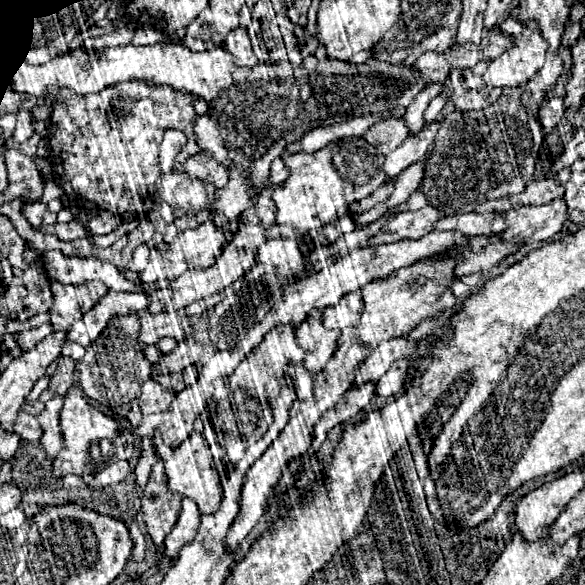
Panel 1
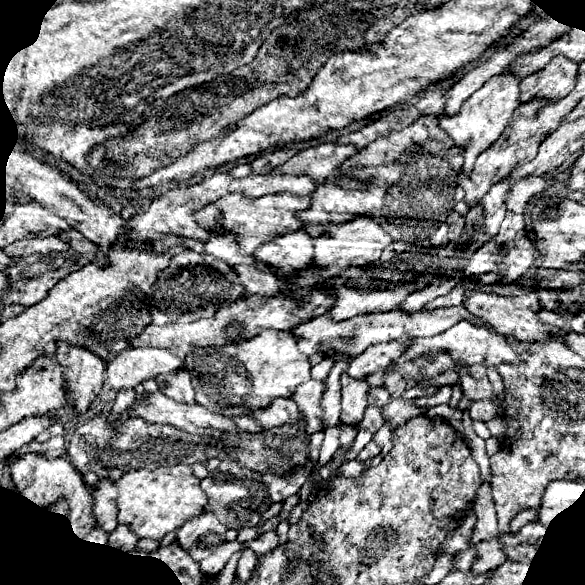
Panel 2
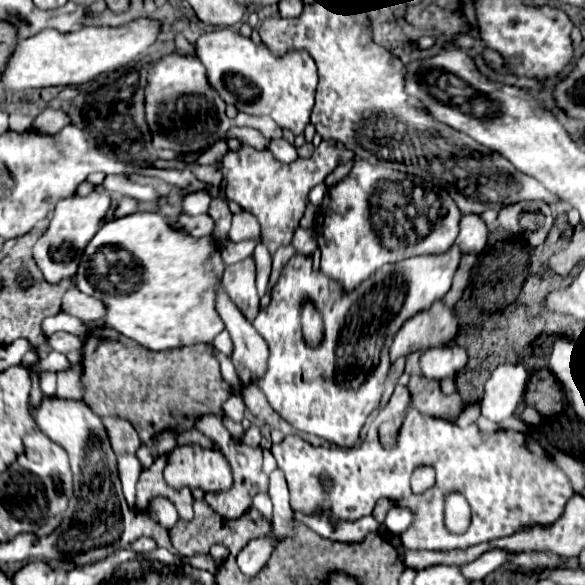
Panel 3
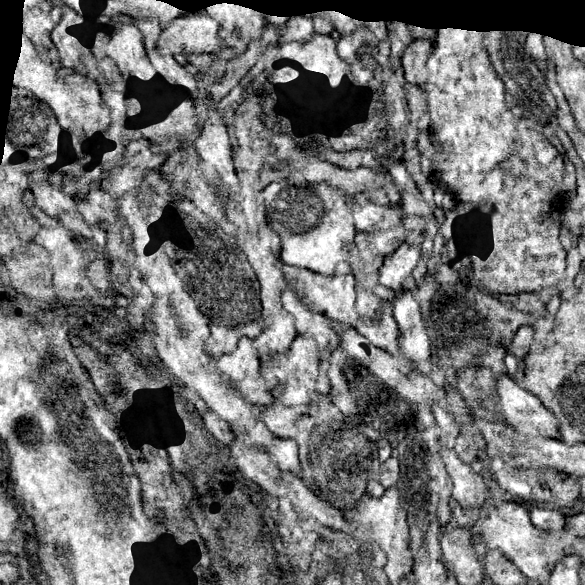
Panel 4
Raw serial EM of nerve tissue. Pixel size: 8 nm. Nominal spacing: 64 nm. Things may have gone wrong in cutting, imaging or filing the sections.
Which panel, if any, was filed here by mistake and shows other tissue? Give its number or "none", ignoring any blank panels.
3

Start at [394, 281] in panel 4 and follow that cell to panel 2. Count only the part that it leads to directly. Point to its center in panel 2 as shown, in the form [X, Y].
[354, 390]

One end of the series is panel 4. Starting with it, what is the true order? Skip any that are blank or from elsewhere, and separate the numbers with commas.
4, 2, 1

